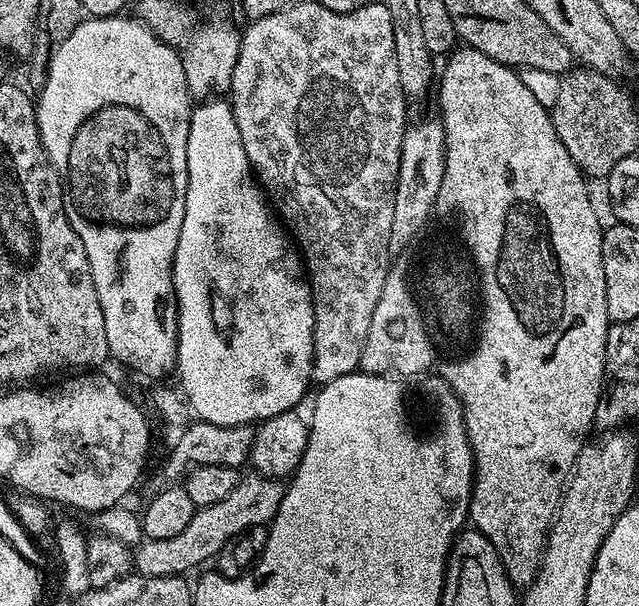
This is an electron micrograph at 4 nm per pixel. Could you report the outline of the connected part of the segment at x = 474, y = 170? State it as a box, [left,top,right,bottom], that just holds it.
[436,48,611,588]

